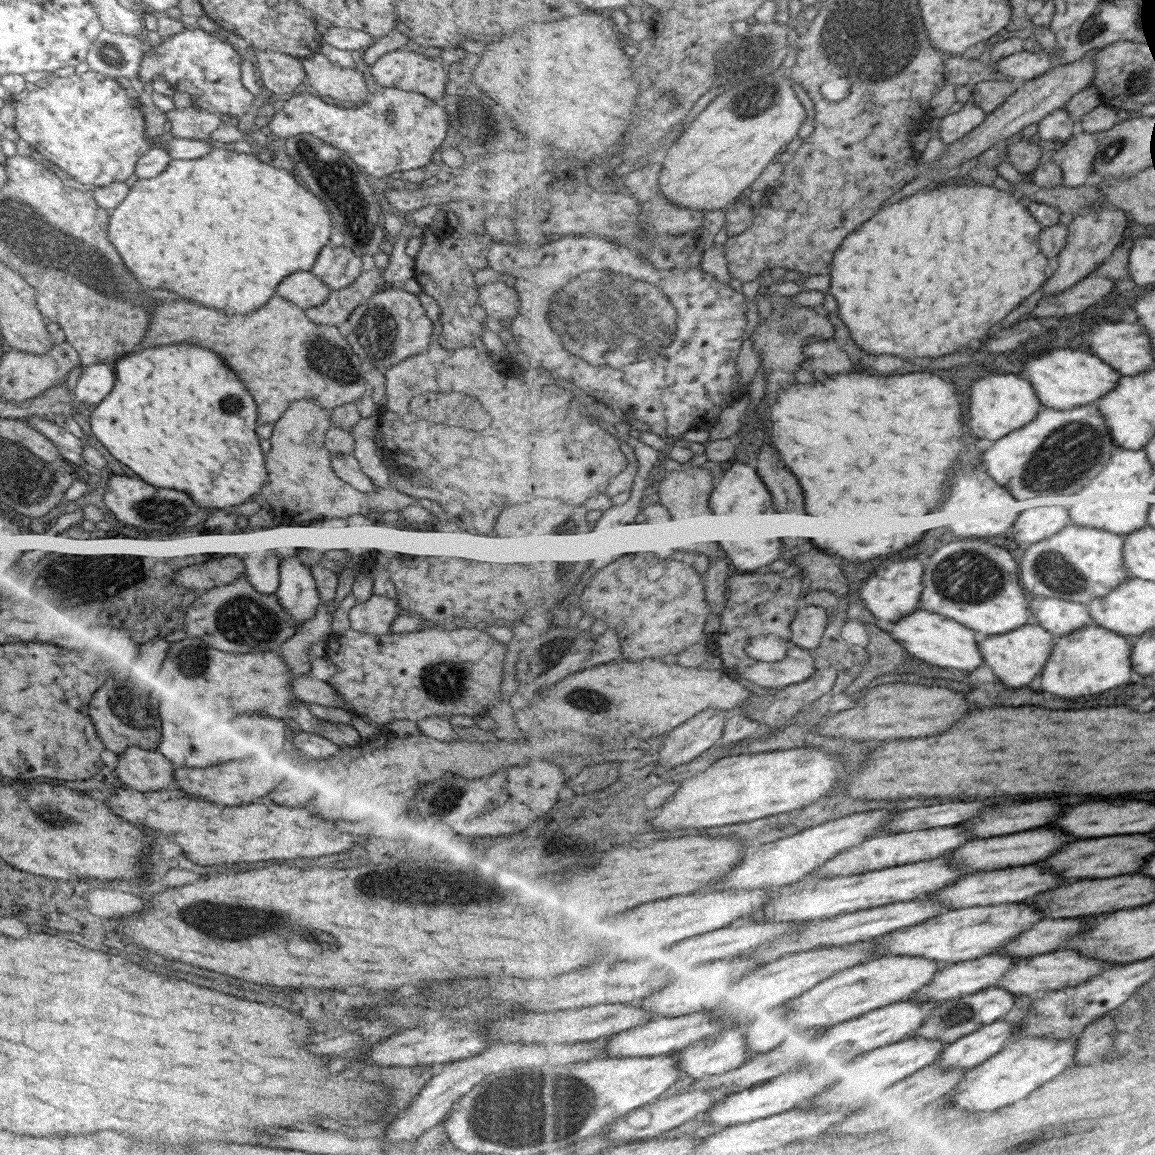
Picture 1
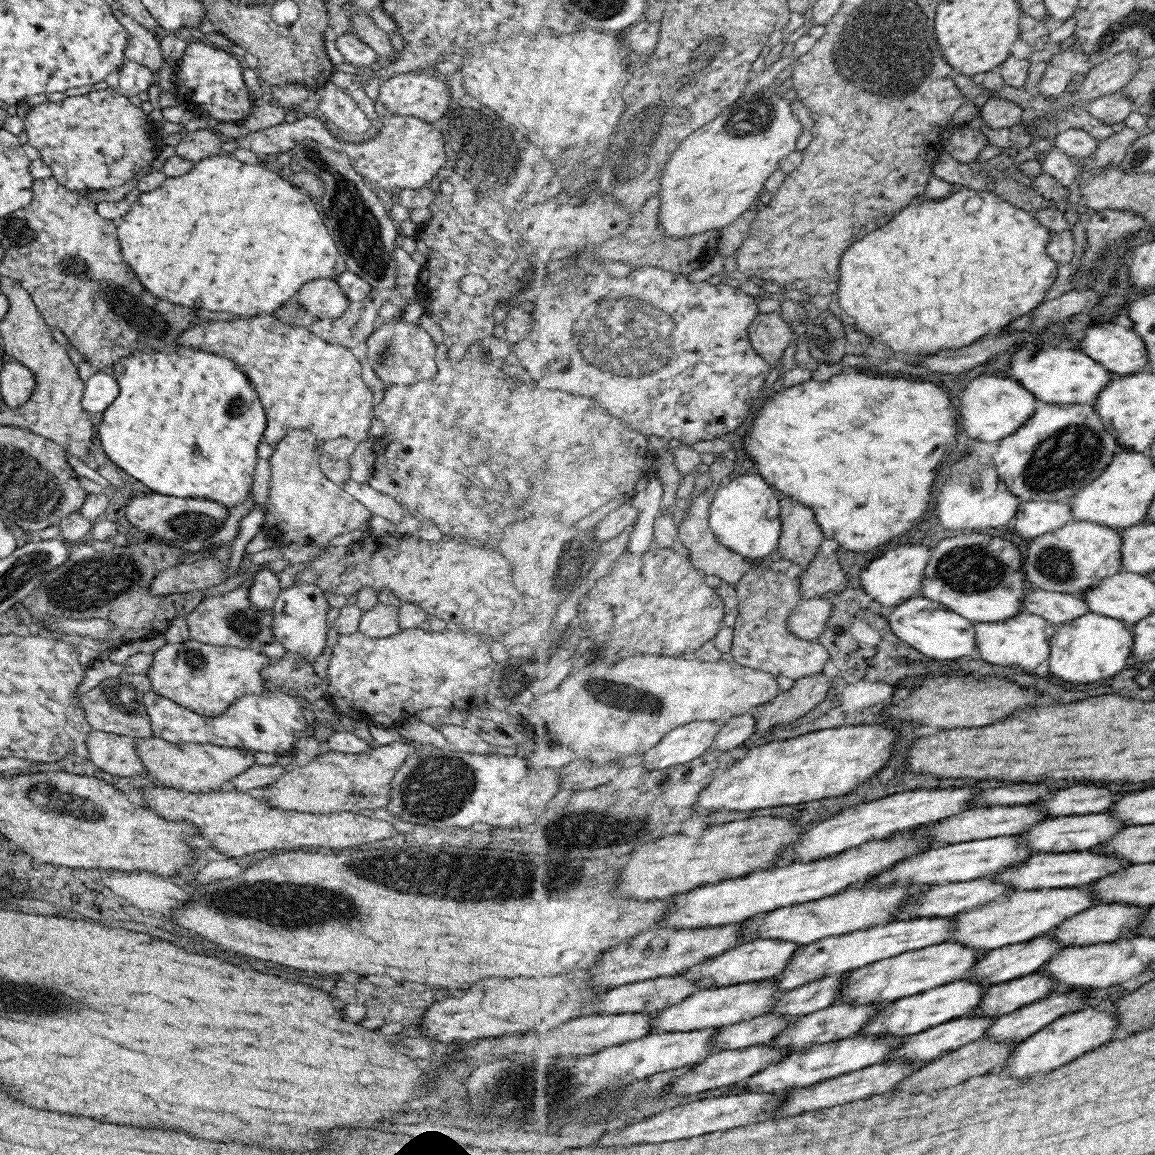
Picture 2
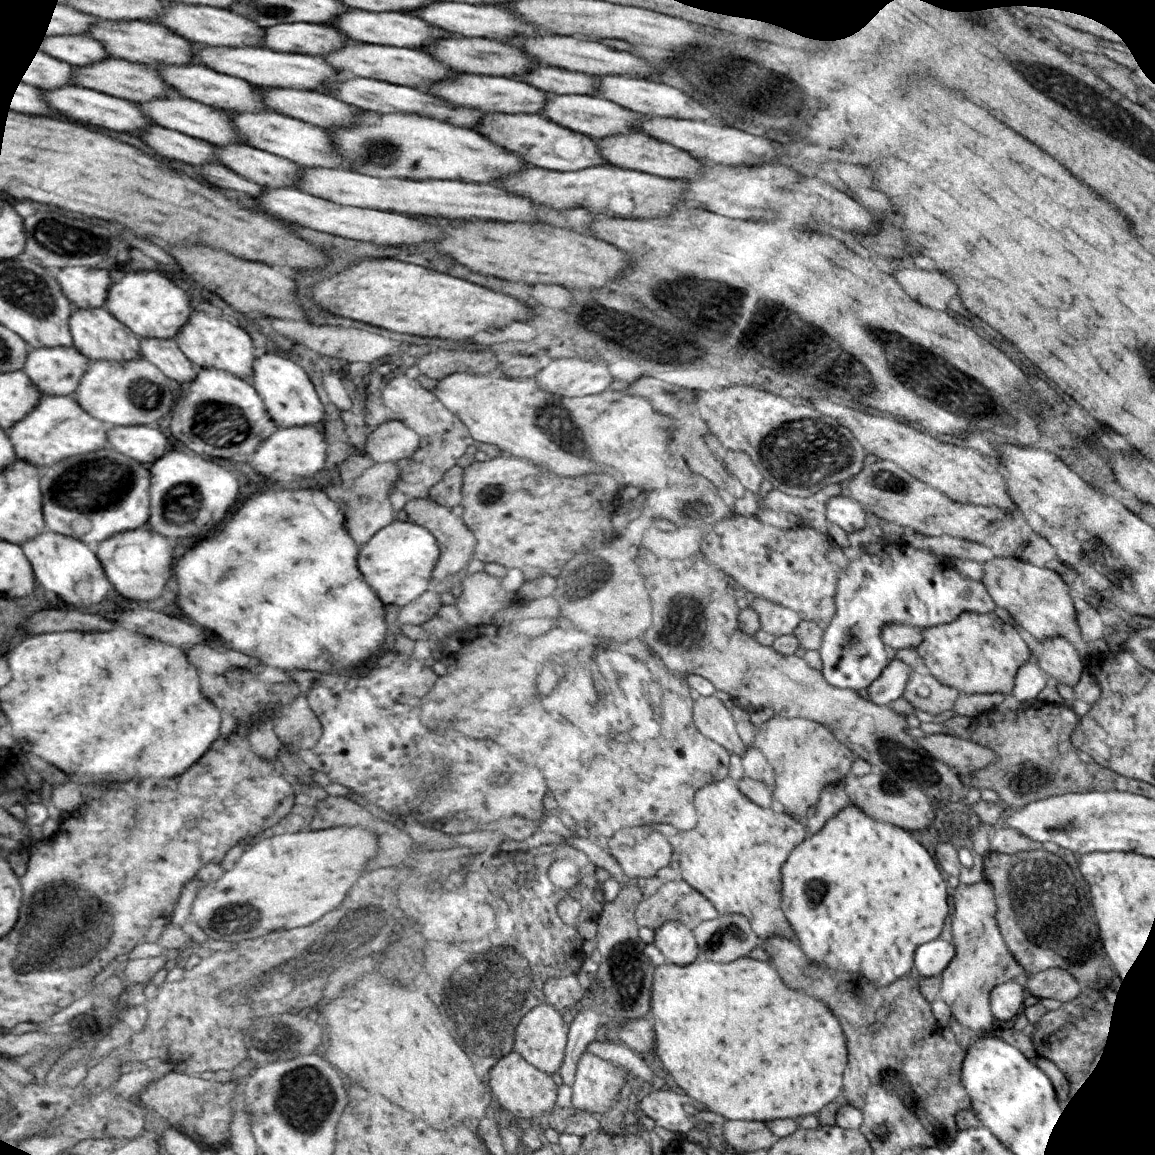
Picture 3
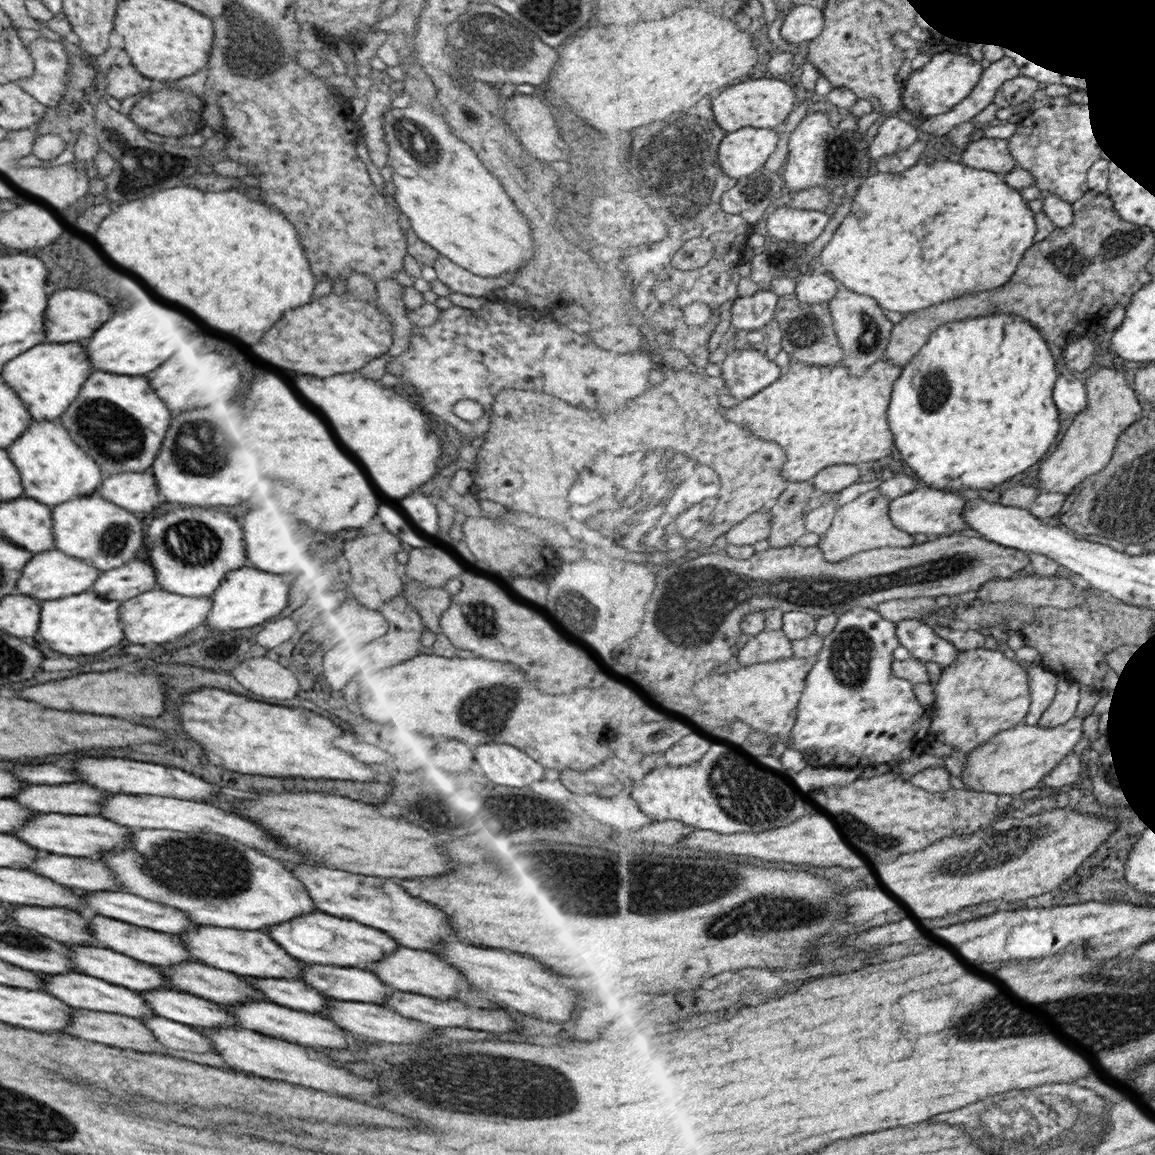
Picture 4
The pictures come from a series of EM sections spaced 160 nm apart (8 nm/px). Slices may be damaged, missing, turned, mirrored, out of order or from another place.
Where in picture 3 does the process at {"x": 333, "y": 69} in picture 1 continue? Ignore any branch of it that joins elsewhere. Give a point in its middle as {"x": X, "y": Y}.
{"x": 598, "y": 1083}

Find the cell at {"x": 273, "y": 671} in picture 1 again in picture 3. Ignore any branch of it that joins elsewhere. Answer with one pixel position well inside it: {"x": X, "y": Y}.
{"x": 980, "y": 653}

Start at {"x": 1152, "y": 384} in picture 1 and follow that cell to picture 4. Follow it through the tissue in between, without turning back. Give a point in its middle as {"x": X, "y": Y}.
{"x": 45, "y": 378}

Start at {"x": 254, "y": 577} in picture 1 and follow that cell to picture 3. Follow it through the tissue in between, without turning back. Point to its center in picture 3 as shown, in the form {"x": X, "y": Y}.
{"x": 887, "y": 687}

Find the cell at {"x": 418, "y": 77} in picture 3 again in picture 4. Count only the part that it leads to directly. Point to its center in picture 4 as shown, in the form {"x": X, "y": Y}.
{"x": 146, "y": 946}

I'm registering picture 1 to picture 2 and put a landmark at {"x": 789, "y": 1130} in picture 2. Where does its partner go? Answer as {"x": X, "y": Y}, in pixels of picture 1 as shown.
{"x": 798, "y": 1148}

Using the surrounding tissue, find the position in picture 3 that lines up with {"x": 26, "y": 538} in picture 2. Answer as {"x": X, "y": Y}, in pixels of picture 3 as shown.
{"x": 1059, "y": 850}

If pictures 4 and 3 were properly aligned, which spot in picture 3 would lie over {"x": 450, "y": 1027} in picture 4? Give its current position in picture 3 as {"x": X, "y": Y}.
{"x": 661, "y": 108}

